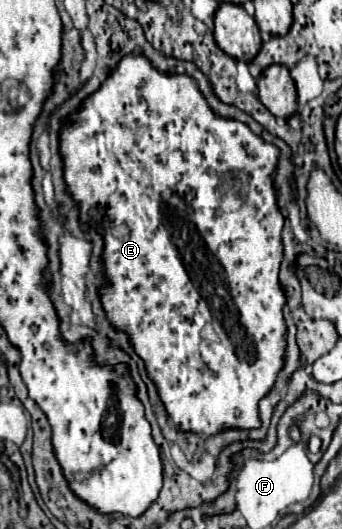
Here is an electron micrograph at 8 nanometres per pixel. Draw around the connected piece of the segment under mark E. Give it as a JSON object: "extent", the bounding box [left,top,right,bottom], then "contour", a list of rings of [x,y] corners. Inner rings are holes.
{"extent":[60,54,286,436],"contour":[[[140,54],[124,56],[120,64],[114,68],[114,72],[108,76],[108,80],[100,86],[100,90],[94,92],[84,102],[84,108],[72,114],[70,120],[72,124],[64,124],[60,134],[64,178],[70,186],[74,200],[80,204],[80,214],[88,214],[90,222],[104,234],[104,264],[106,264],[106,280],[110,284],[104,286],[100,294],[102,294],[102,306],[108,312],[110,322],[116,328],[126,330],[130,334],[132,344],[138,356],[146,362],[146,370],[150,372],[150,378],[158,386],[158,394],[170,414],[170,420],[174,420],[176,426],[202,436],[216,434],[222,428],[258,428],[260,426],[258,400],[266,396],[274,386],[276,372],[284,364],[282,354],[286,344],[284,342],[286,324],[282,318],[282,306],[286,304],[286,294],[282,292],[278,282],[278,270],[282,262],[280,232],[284,226],[284,216],[278,210],[276,190],[272,186],[272,174],[278,162],[278,148],[266,144],[260,136],[252,134],[252,130],[246,124],[238,120],[218,118],[210,110],[196,82],[190,76],[162,74]],[[224,318],[236,318],[236,324],[232,324],[232,328],[226,328],[230,324],[222,322]],[[208,322],[216,332],[214,340],[208,340],[202,334]]]}

